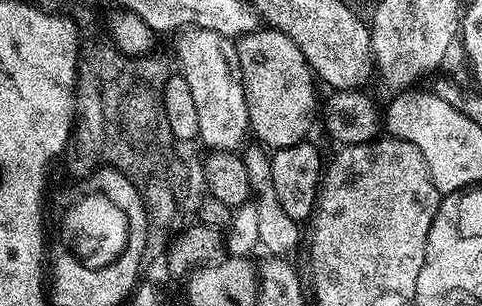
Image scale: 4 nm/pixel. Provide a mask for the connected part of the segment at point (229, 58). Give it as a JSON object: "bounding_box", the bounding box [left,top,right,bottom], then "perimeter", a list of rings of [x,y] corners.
{"bounding_box":[174,28,250,152],"perimeter":[[[186,28],[177,35],[174,42],[174,54],[178,57],[177,69],[184,80],[188,80],[188,88],[192,88],[192,97],[196,104],[196,113],[200,115],[200,132],[198,138],[214,152],[234,152],[247,141],[250,121],[248,120],[248,104],[240,72],[238,47],[235,39],[220,36],[220,32]]]}

